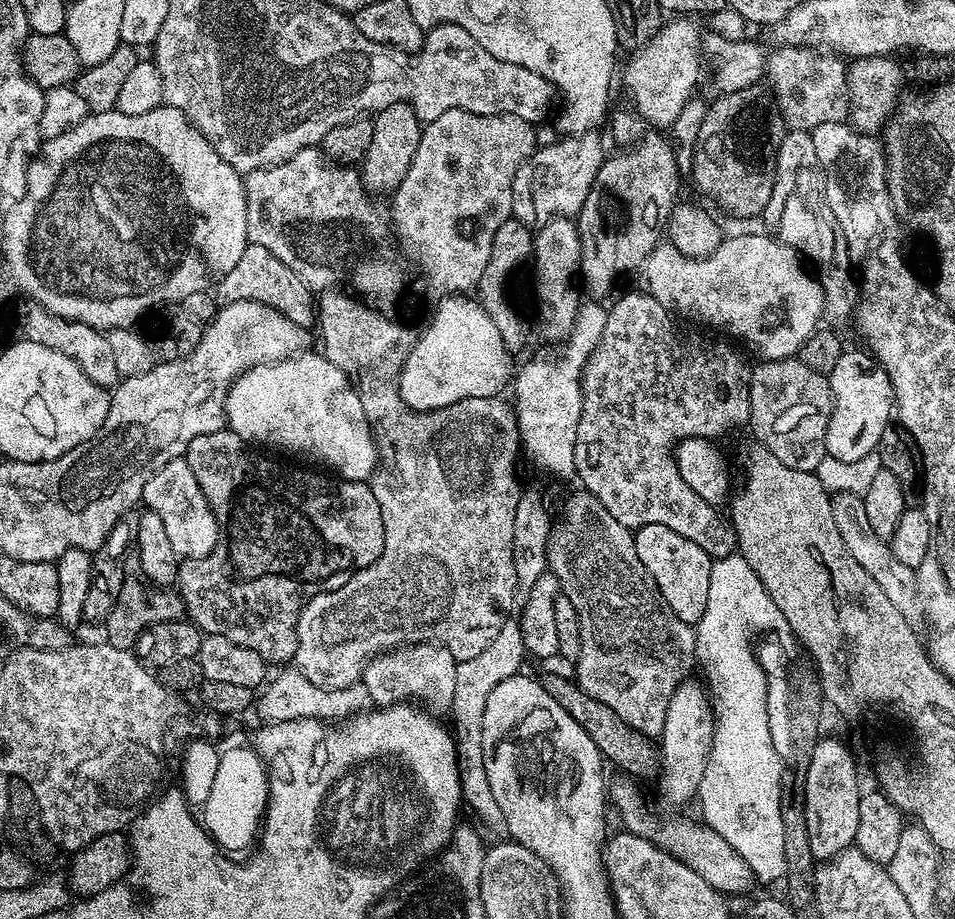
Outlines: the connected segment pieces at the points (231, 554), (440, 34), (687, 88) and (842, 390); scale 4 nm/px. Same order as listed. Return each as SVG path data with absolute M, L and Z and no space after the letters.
M221 430L198 434L186 453L190 470L194 470L194 478L198 478L198 486L204 491L208 505L217 517L228 516L226 560L236 560L240 572L246 576L261 573L273 576L278 570L292 573L294 577L301 578L309 595L320 596L324 592L338 590L353 572L370 566L380 557L384 549L382 510L367 483L323 476L320 472L307 472L304 468L283 468L278 461L259 456L255 450L238 433Z
M438 24L434 28L427 29L424 47L415 55L397 55L396 61L402 74L400 91L403 99L411 104L421 122L429 122L444 114L446 110L459 108L472 111L476 115L516 115L529 122L537 122L536 120L546 119L548 111L552 108L554 87L551 82L531 70L526 70L524 66L494 58L494 54L478 46L478 42L474 42L474 38L470 38L470 34L462 30L462 26Z
M672 18L662 23L656 36L647 41L624 68L624 84L632 95L631 107L644 124L653 129L671 129L693 95L700 64L696 61L698 35L692 24L695 23L686 18Z
M841 351L838 366L828 376L832 387L832 413L826 430L827 455L842 461L857 461L877 451L882 434L894 416L890 378L875 356L867 351Z

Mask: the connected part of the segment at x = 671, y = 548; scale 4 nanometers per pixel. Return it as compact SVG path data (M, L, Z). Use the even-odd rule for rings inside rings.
M647 524L635 529L636 553L642 558L642 566L654 578L662 598L666 598L666 606L682 618L682 622L695 626L706 610L706 597L710 595L710 570L713 557L702 550L702 546L694 546L682 534L674 534L670 526Z

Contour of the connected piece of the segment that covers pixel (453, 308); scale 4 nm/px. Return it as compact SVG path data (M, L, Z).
M457 294L451 298L440 301L439 304L435 305L434 311L436 312L432 316L432 321L428 324L428 329L419 333L419 339L416 344L408 352L408 357L403 361L403 368L400 372L399 384L401 396L408 404L415 407L417 412L428 412L432 408L445 408L450 406L454 402L459 400L468 400L472 396L490 396L495 397L496 392L500 392L504 387L509 387L510 381L514 376L514 364L512 368L512 360L514 360L513 353L509 352L506 342L502 342L502 334L498 334L498 326L494 326L494 322L490 318L490 314L486 314L486 310L480 305L475 299L469 298L469 300L463 300L463 295Z

